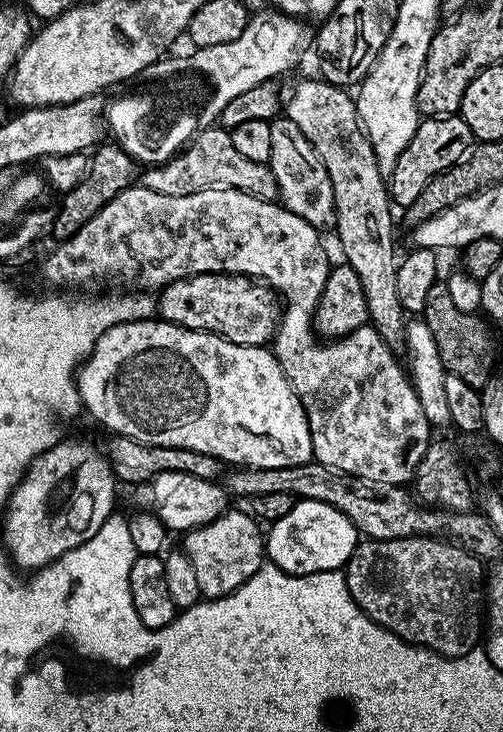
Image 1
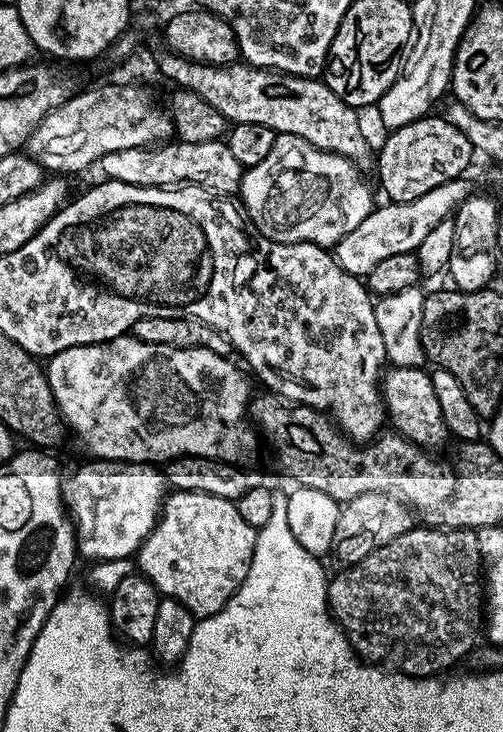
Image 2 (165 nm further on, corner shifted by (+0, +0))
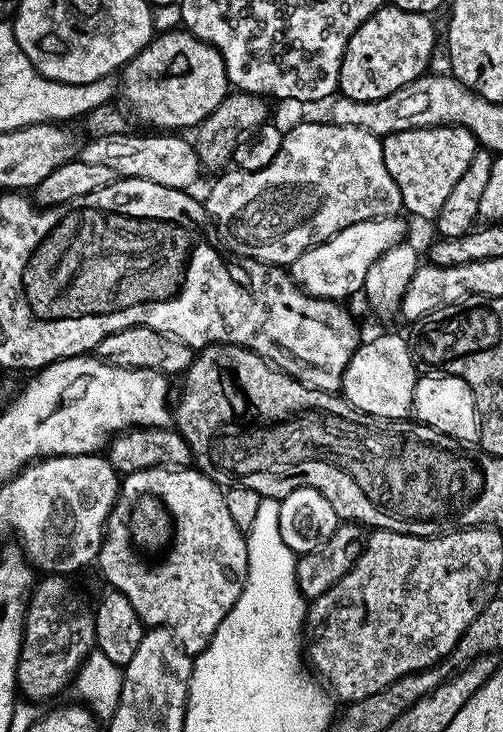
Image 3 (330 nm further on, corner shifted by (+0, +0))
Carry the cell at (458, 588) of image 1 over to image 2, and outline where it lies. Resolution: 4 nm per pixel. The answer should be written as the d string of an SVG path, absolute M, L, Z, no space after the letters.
M414 526L406 534L402 534L398 538L394 538L394 542L386 542L386 546L382 546L378 550L374 550L366 558L362 558L362 562L357 564L349 564L337 576L333 575L328 581L328 611L332 614L332 619L339 624L341 630L344 631L344 636L352 643L353 650L356 651L357 656L365 662L371 662L381 666L387 666L397 672L405 672L408 676L434 676L437 674L444 674L449 671L447 670L451 664L456 664L460 659L467 657L469 653L477 647L478 641L482 636L482 561L480 559L480 547L478 546L478 538L476 537L475 531L467 528L429 528L427 526Z

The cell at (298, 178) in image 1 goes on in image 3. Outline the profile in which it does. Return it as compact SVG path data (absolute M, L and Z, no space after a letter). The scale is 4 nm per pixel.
M325 122L325 124L296 124L292 129L287 129L284 132L282 150L278 150L278 154L274 157L274 162L270 162L270 166L266 166L257 172L228 171L221 171L217 175L221 176L213 182L212 189L208 192L208 200L206 199L206 212L209 217L212 215L212 220L216 223L216 228L220 231L221 238L224 239L225 245L223 244L223 247L225 249L228 247L230 251L237 252L240 256L245 256L248 262L290 266L298 257L306 254L306 250L326 242L334 234L346 230L346 226L354 226L358 222L366 222L367 220L379 220L382 216L394 216L402 208L398 182L394 182L394 178L390 178L390 170L386 170L383 139L375 136L370 130L362 130L358 126L342 126L331 122Z

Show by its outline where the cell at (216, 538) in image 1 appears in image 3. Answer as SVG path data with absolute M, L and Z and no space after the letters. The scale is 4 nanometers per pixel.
M192 466L186 468L147 468L127 473L121 479L120 493L116 495L116 501L110 510L108 521L104 523L104 540L100 543L99 564L100 572L104 575L105 582L108 583L107 587L126 594L126 598L130 598L130 606L134 606L134 610L138 612L138 618L145 626L148 628L169 628L181 648L189 654L195 654L207 646L214 630L218 630L222 618L226 618L226 614L234 606L234 602L238 602L238 598L242 594L248 573L248 542L245 533L238 526L234 526L234 518L230 518L230 513L226 511L223 491L209 476L205 476L203 472Z

